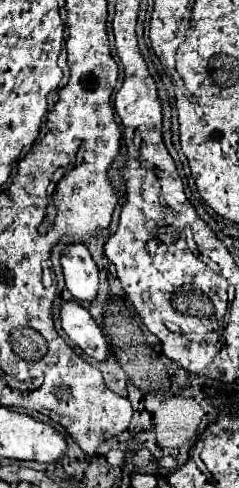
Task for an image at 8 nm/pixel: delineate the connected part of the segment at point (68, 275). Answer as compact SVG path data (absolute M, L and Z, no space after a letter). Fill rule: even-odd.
M82 242L68 244L60 262L64 268L66 288L76 300L90 304L98 294L98 266L94 264L88 248Z

